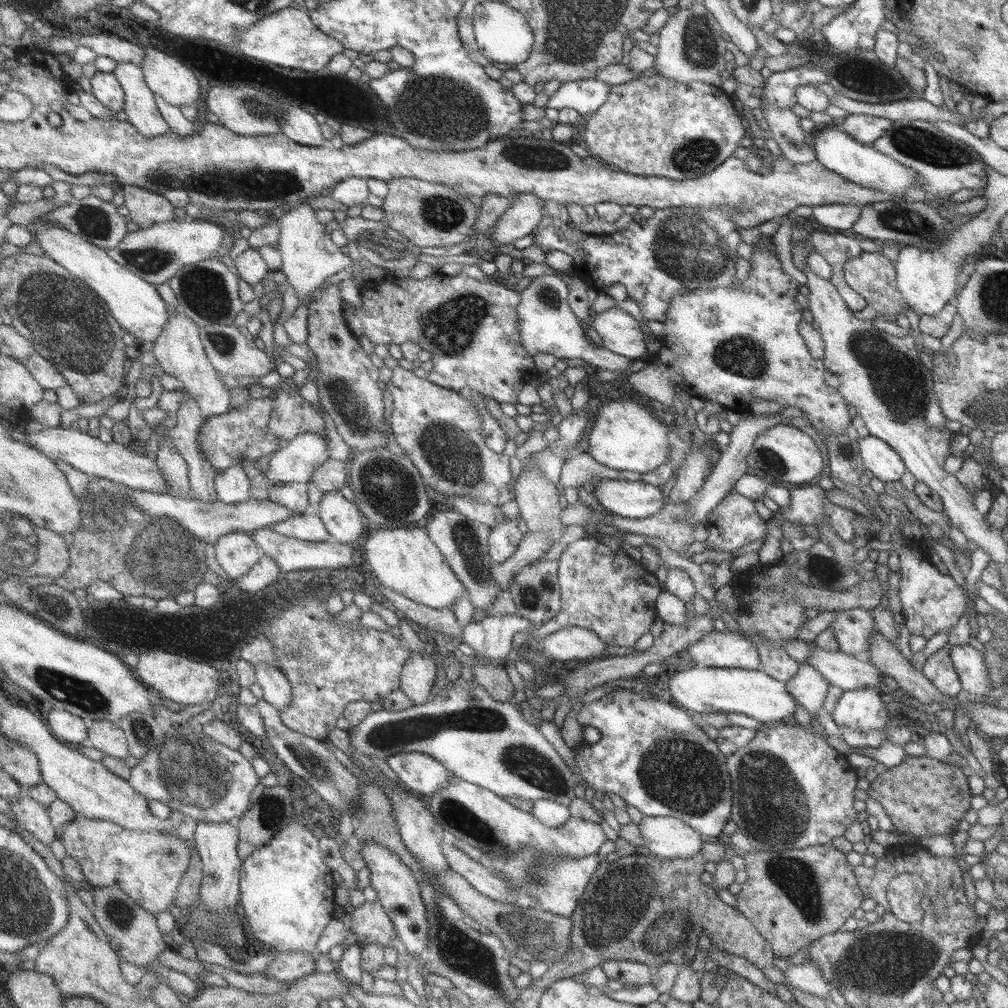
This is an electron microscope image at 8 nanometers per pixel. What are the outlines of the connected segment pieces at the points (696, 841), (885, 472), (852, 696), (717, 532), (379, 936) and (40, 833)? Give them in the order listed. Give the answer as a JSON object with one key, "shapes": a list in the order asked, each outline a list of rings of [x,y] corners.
{"shapes":[[[[643,816],[637,828],[650,856],[666,860],[695,857],[707,840],[672,817]]],[[[869,435],[857,441],[862,465],[869,476],[882,483],[900,480],[906,471],[903,461],[887,443]]],[[[873,688],[843,691],[830,714],[833,722],[838,728],[859,732],[885,728],[887,711],[879,696]]],[[[735,492],[728,493],[703,522],[707,533],[704,540],[706,550],[729,552],[740,546],[745,546],[749,542],[759,540],[765,530],[765,521],[757,515],[753,506],[754,502],[749,498],[744,498]]],[[[381,901],[366,902],[363,906],[354,908],[346,919],[351,927],[353,940],[367,945],[391,945],[396,928]]],[[[23,788],[22,793],[10,802],[10,810],[19,825],[39,842],[50,846],[51,842],[59,838],[56,827],[51,822],[50,810],[43,803],[37,802],[27,788]]]]}

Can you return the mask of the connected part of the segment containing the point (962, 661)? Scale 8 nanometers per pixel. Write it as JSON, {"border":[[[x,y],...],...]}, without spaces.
{"border":[[[970,645],[952,646],[949,656],[960,682],[960,689],[973,696],[989,696],[992,690],[984,656]]]}

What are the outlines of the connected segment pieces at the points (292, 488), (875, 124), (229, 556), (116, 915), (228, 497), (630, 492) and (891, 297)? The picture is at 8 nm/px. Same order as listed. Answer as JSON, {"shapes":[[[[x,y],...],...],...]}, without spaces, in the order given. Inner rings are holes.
{"shapes":[[[[289,483],[287,485],[270,484],[269,496],[271,502],[285,506],[295,515],[303,515],[312,509],[307,483]]],[[[864,114],[847,115],[837,123],[841,131],[853,137],[863,145],[871,146],[889,127],[891,121],[884,118],[865,116]]],[[[241,531],[225,534],[214,546],[218,564],[233,579],[233,583],[247,574],[265,555],[252,535]]],[[[103,886],[93,890],[93,896],[93,914],[109,935],[112,945],[123,961],[147,968],[149,964],[157,962],[160,954],[169,948],[157,927],[156,915],[133,902],[123,890],[119,890],[117,886]]],[[[241,464],[219,472],[215,486],[218,500],[225,504],[237,505],[251,499],[251,480]]],[[[601,480],[593,496],[606,512],[621,518],[647,518],[664,506],[665,489],[641,481]]],[[[862,252],[855,258],[850,258],[843,263],[842,273],[846,285],[859,293],[866,302],[876,311],[877,316],[881,314],[902,313],[905,308],[904,300],[898,293],[894,279],[894,264],[889,261],[881,252]]]]}

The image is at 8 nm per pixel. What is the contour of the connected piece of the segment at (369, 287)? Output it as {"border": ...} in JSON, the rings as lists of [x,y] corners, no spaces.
{"border":[[[394,273],[390,279],[385,282],[365,280],[363,288],[361,288],[361,298],[362,307],[359,310],[353,309],[349,303],[344,302],[344,317],[348,327],[353,331],[355,338],[357,338],[357,340],[367,338],[369,342],[373,344],[383,344],[383,346],[386,347],[393,344],[405,344],[406,342],[417,344],[421,350],[431,353],[431,361],[434,366],[431,374],[427,377],[429,382],[436,383],[438,386],[455,391],[469,387],[469,389],[477,391],[485,398],[496,400],[498,404],[517,404],[521,388],[523,388],[529,380],[535,380],[535,378],[537,378],[535,366],[531,364],[531,356],[529,356],[528,352],[525,352],[524,348],[521,347],[520,322],[517,316],[517,307],[520,305],[521,295],[518,291],[515,291],[515,289],[511,290],[506,288],[505,285],[501,285],[496,280],[488,279],[479,281],[465,274],[447,276],[438,273],[432,274],[424,279],[414,280],[405,274]]]}

